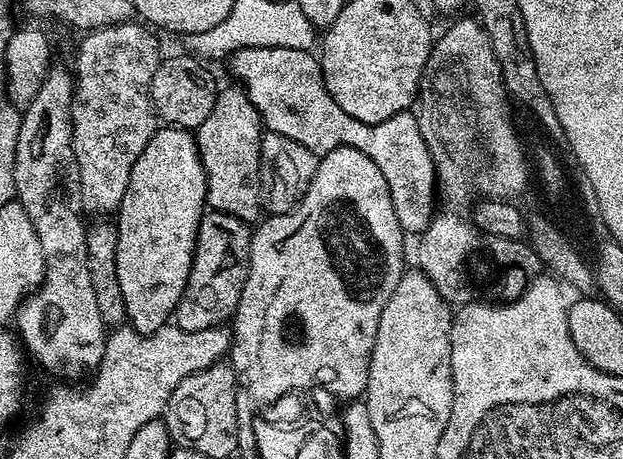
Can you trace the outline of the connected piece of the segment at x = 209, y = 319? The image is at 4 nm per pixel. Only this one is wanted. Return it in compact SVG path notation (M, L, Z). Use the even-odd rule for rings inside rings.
M216 209L204 212L195 240L193 267L189 271L189 279L185 283L185 291L181 295L179 305L175 308L173 321L180 329L218 329L234 318L249 271L252 232L252 226L248 222L233 215Z

